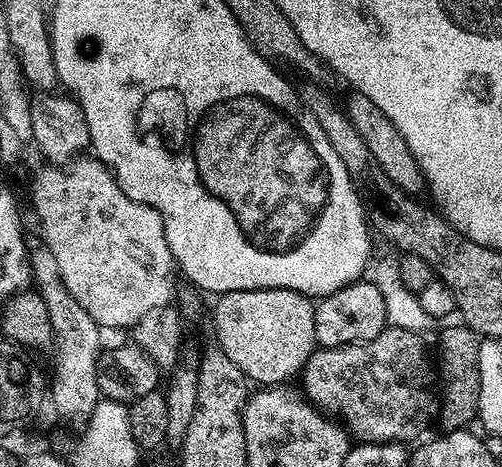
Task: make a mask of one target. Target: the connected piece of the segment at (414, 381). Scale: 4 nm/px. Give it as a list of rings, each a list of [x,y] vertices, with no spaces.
[[[389,326],[370,342],[314,349],[299,381],[305,385],[310,403],[326,415],[336,416],[350,439],[361,444],[409,444],[412,438],[420,439],[429,421],[439,414],[435,366],[429,363],[429,350],[421,337],[418,331]]]

